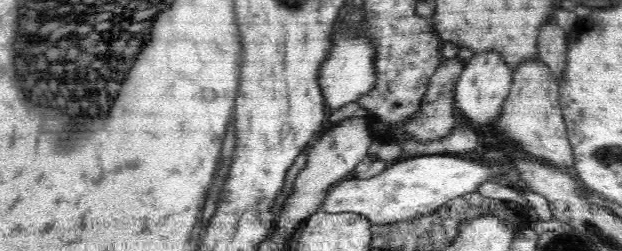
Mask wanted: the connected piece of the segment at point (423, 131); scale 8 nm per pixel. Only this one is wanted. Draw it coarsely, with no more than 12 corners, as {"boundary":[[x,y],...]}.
{"boundary":[[444,59],[419,111],[390,135],[423,143],[455,127],[455,85],[465,64]]}

